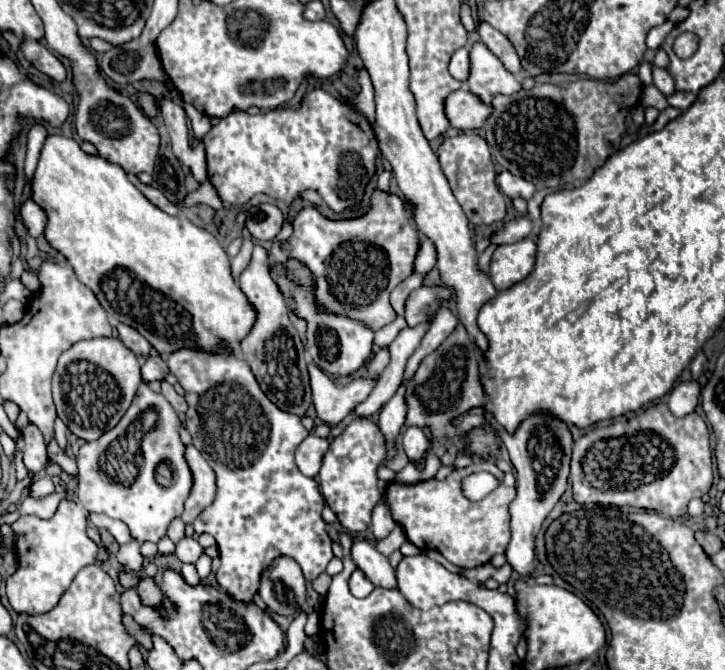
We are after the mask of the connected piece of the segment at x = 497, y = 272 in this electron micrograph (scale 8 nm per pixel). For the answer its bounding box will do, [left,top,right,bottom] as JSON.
[490,239,536,291]

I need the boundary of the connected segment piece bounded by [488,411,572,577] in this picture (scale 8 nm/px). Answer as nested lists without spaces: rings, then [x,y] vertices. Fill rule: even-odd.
[[[538,411],[526,417],[514,433],[506,433],[492,415],[488,417],[488,423],[498,431],[498,437],[508,449],[510,461],[516,469],[516,499],[510,503],[512,539],[506,547],[506,557],[516,573],[520,573],[522,577],[530,577],[534,573],[534,541],[540,525],[568,487],[572,455],[570,425],[546,411]]]

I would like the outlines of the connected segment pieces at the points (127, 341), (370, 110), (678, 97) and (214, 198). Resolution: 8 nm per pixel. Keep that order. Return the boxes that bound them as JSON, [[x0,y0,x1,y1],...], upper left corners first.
[[118,323,150,355],[352,69,374,121],[668,91,696,111],[188,183,222,209]]

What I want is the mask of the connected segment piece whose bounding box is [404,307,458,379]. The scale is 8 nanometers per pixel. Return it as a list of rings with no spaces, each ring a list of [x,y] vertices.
[[[442,307],[440,311],[438,311],[438,315],[436,315],[436,319],[434,319],[434,323],[432,323],[432,327],[428,329],[428,333],[426,333],[426,337],[422,339],[422,345],[416,349],[416,353],[408,359],[408,365],[406,365],[406,377],[404,379],[408,379],[408,377],[412,377],[412,373],[418,369],[418,365],[420,365],[420,361],[428,355],[428,353],[432,353],[454,329],[456,329],[456,325],[458,325],[458,319],[456,319],[456,315],[448,309],[448,307]]]

